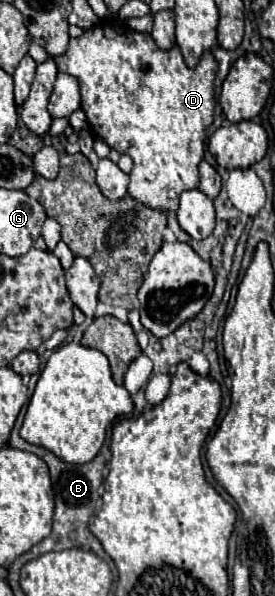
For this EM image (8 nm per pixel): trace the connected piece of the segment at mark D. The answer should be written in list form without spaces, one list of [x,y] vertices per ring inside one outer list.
[[[109,23],[87,29],[79,39],[71,39],[65,55],[55,57],[59,73],[73,75],[81,87],[81,107],[87,115],[89,129],[95,137],[101,137],[111,149],[127,153],[133,159],[129,173],[129,195],[143,205],[159,211],[177,211],[179,195],[199,185],[199,163],[205,151],[205,131],[213,123],[215,109],[214,79],[217,63],[213,55],[203,53],[199,65],[189,69],[175,45],[169,51],[161,51],[149,33],[129,29],[125,23]]]

